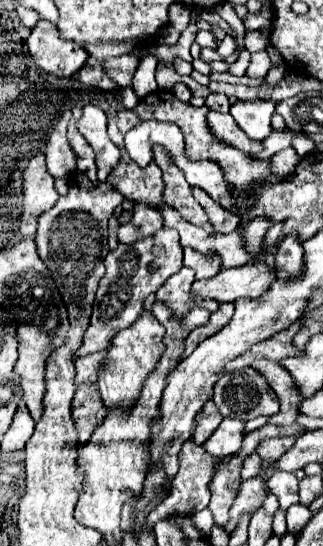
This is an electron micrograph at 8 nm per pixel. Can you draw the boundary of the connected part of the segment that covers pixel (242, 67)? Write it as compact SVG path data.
M242 50L240 58L238 58L234 64L230 64L230 74L234 74L234 76L244 76L244 74L246 74L246 68L248 68L249 62L250 52L248 52L248 50Z

